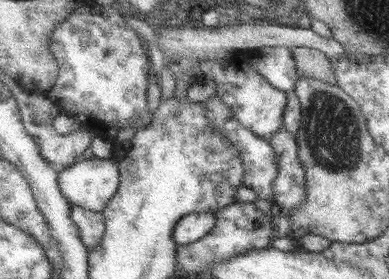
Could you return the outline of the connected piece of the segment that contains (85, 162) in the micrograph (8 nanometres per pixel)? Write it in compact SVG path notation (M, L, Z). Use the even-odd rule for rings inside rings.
M81 159L59 169L61 192L73 206L103 212L121 187L119 161L114 159Z

